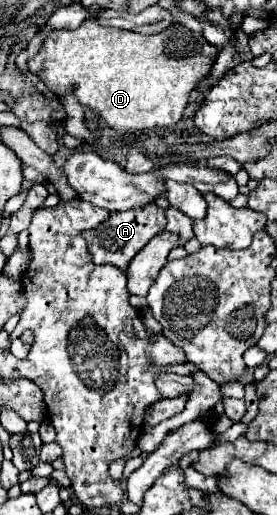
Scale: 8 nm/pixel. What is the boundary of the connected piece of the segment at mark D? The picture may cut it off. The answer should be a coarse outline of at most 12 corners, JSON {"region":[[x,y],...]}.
{"region":[[89,17],[27,65],[123,133],[175,125],[217,47]]}

